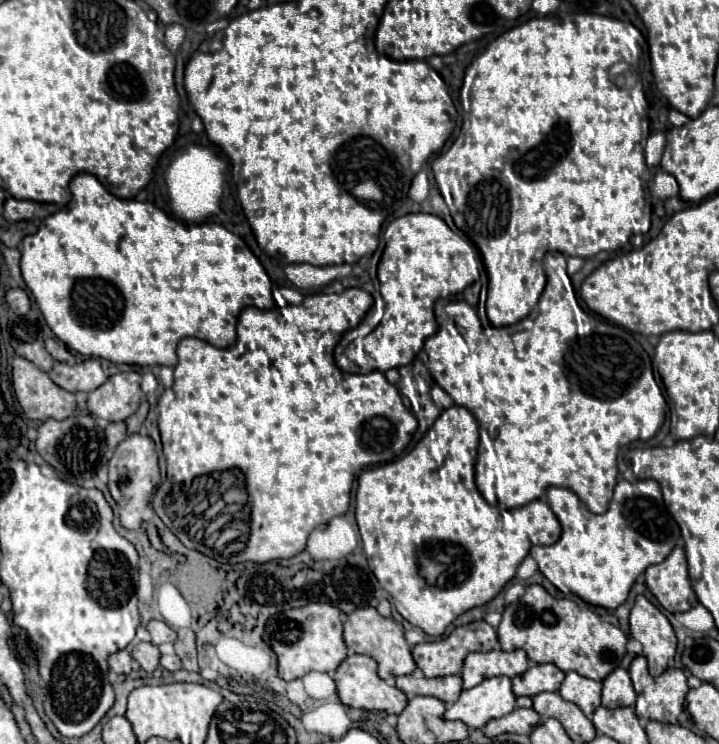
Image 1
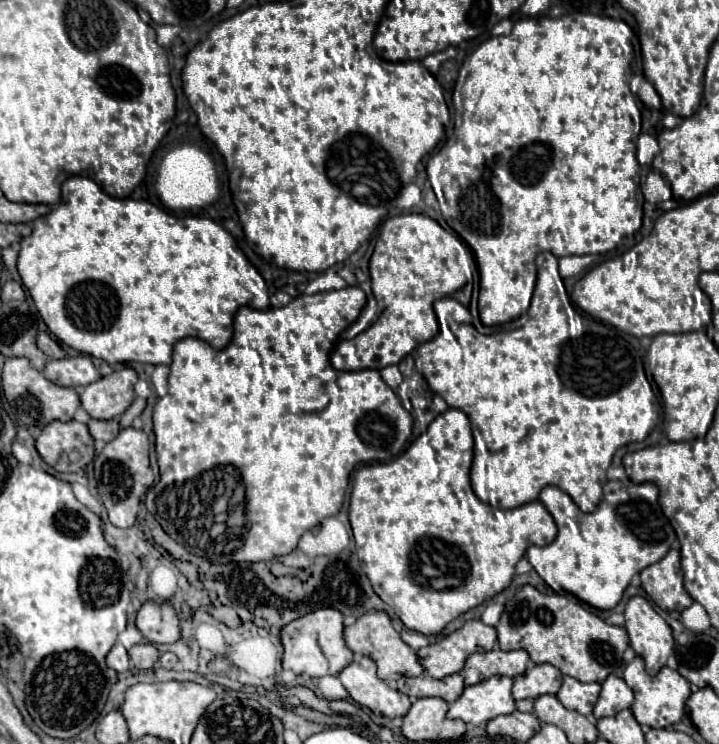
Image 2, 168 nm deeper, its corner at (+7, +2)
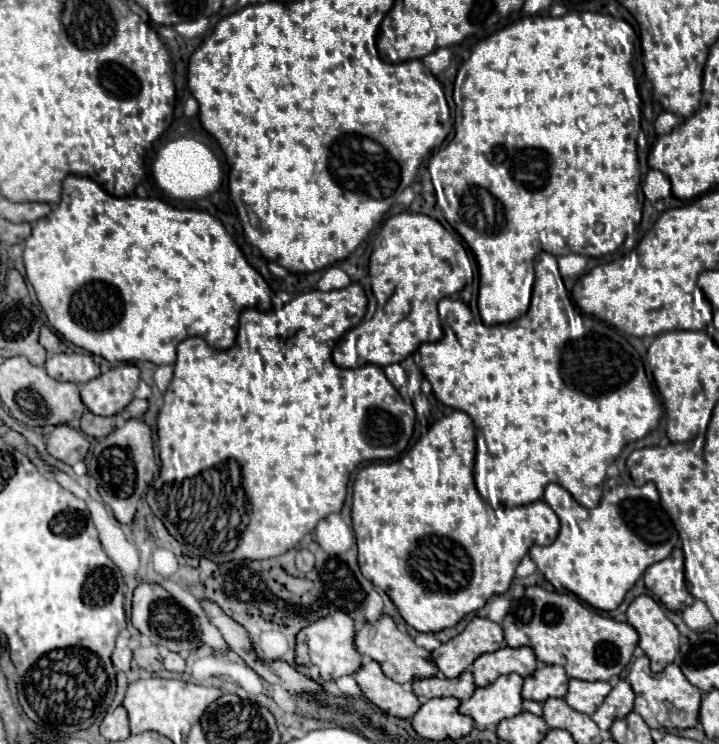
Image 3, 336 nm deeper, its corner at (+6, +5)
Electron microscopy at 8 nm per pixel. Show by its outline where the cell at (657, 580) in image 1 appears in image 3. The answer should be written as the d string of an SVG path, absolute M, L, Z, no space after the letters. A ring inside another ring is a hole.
M674 547L670 557L650 565L644 573L646 589L670 611L682 611L694 603L684 583L684 553Z

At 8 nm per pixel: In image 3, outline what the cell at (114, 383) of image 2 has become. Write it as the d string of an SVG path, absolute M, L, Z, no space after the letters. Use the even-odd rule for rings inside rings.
M118 365L80 385L80 397L94 415L116 415L134 399L138 381L140 369L136 365Z

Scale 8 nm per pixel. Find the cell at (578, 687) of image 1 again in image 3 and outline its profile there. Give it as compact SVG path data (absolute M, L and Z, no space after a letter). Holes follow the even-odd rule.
M570 679L568 683L568 693L566 693L566 703L580 713L592 715L596 707L604 701L604 697L610 691L610 683L604 681L580 681L580 679Z

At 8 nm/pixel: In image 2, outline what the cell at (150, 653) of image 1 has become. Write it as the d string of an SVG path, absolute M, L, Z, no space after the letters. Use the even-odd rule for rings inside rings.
M137 644L129 650L129 658L139 670L149 670L159 660L159 650L153 644Z

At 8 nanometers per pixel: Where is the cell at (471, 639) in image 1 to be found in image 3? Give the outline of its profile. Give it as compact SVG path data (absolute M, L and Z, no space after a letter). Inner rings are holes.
M474 617L460 635L442 643L430 657L444 677L454 679L466 671L478 655L498 651L500 647L504 647L502 627L486 617Z

